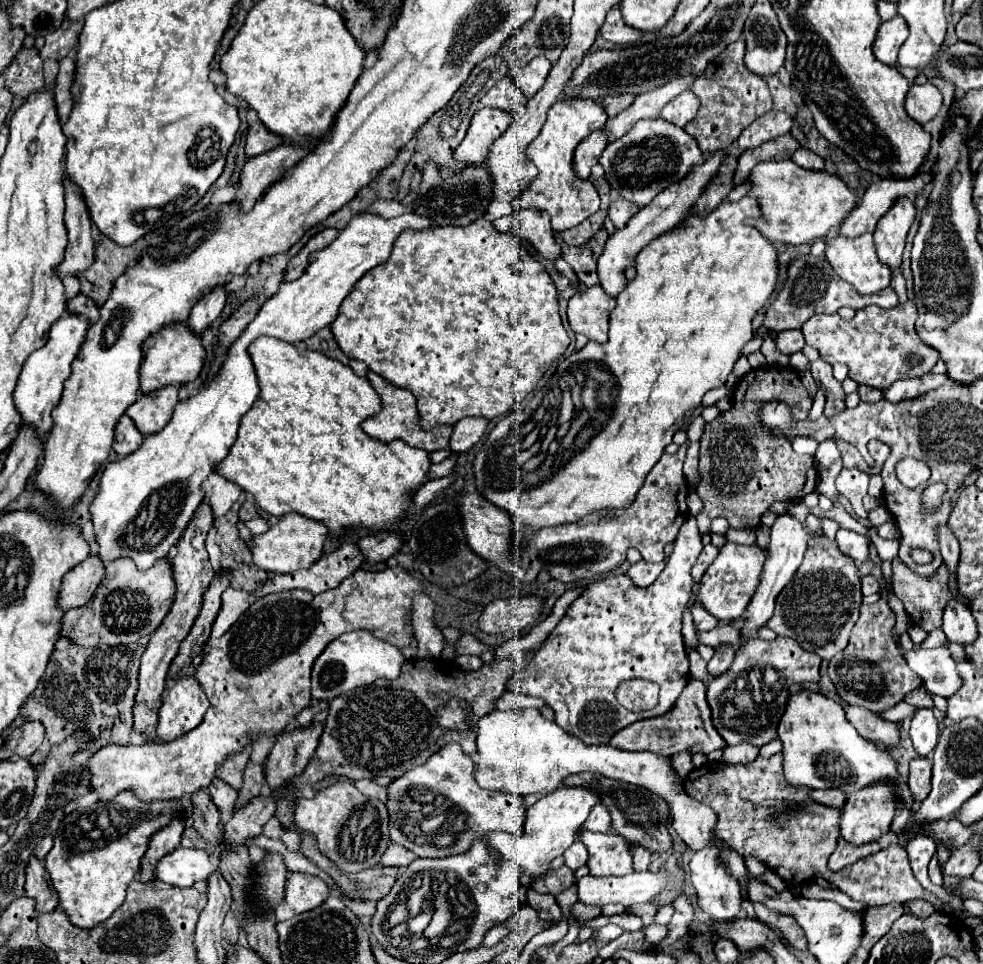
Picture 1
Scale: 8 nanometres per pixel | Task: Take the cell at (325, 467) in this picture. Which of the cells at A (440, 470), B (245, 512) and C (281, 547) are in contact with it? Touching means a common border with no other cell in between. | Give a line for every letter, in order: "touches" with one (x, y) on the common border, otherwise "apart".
A: touches (428, 471)
B: touches (255, 503)
C: touches (309, 519)

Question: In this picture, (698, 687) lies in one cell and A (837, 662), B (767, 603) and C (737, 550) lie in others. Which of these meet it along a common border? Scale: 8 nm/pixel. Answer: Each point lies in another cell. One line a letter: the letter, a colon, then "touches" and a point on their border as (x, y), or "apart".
A: apart
B: apart
C: apart

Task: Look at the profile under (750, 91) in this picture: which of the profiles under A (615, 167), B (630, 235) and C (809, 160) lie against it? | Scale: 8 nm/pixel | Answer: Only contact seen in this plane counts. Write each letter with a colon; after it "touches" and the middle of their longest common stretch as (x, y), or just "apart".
A: touches (693, 139)
B: touches (718, 149)
C: apart

